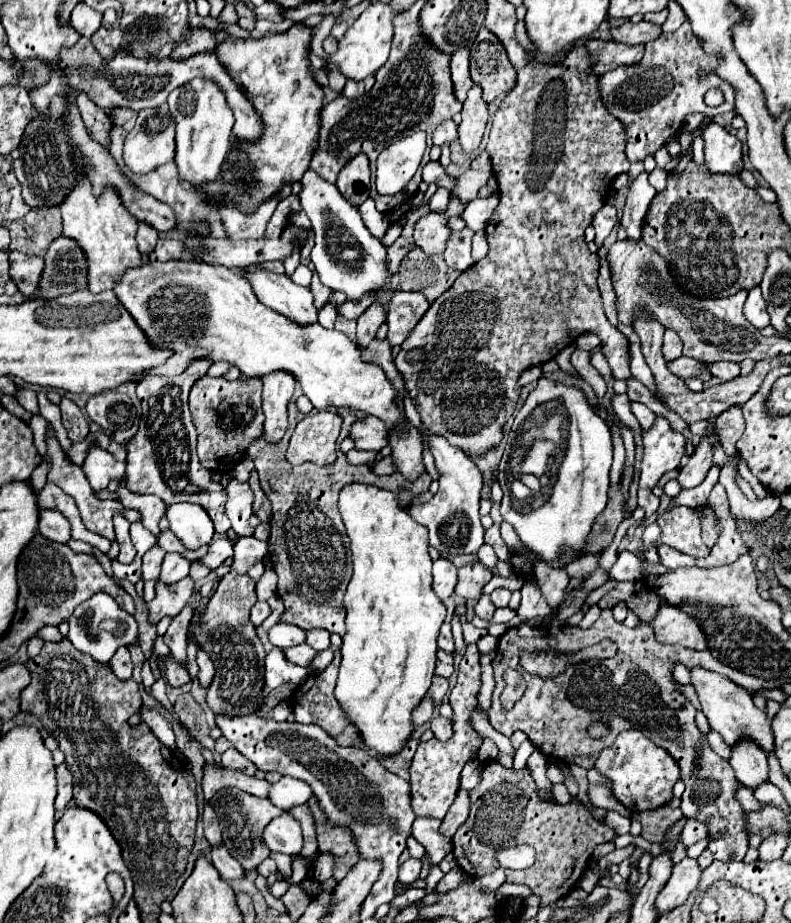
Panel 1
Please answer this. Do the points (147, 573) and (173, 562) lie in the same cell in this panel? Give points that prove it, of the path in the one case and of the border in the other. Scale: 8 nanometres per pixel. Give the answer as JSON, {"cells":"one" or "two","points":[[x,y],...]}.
{"cells":"two","points":[[159,580],[161,566],[164,557],[167,554]]}

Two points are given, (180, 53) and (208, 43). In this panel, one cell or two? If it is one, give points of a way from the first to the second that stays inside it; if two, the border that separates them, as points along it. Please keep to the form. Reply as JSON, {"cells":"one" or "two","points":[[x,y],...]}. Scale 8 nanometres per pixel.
{"cells":"one","points":[[194,47]]}

